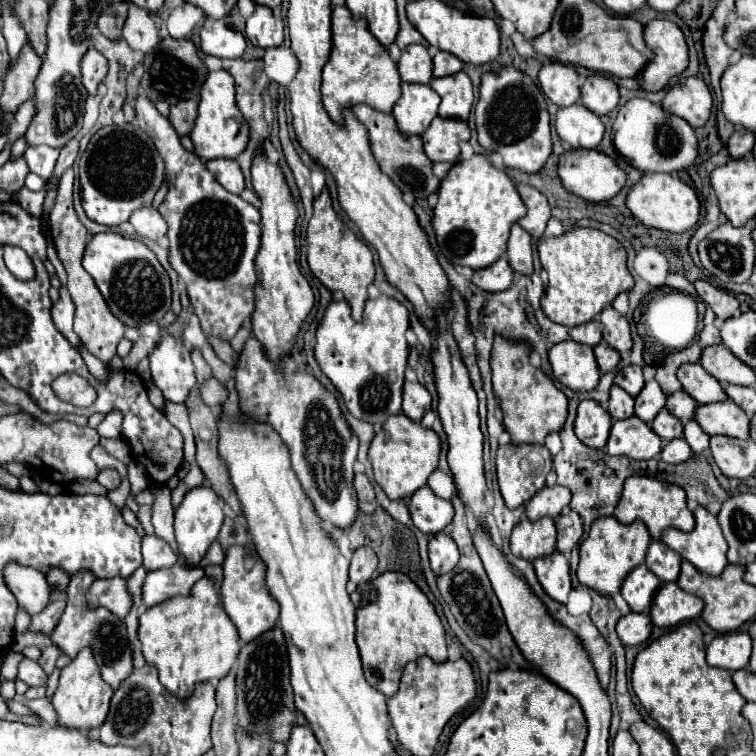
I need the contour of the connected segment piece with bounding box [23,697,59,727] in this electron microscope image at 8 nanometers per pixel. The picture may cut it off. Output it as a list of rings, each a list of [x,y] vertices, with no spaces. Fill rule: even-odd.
[[[44,697],[35,700],[23,700],[23,704],[25,704],[25,706],[27,706],[31,711],[35,712],[35,714],[39,714],[39,716],[49,725],[53,727],[59,726],[57,722],[57,714],[54,711],[49,698]]]

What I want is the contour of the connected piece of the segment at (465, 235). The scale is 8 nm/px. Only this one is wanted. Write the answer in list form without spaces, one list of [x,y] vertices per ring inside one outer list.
[[[473,154],[469,160],[459,160],[457,164],[453,164],[453,168],[443,178],[437,194],[439,194],[439,202],[433,210],[433,228],[437,234],[437,244],[439,244],[441,252],[449,258],[451,264],[469,266],[473,270],[487,268],[489,264],[493,264],[495,260],[499,260],[505,254],[511,226],[519,218],[523,218],[527,212],[527,208],[517,192],[517,186],[511,182],[511,178],[503,170],[495,168],[489,162],[487,154]]]

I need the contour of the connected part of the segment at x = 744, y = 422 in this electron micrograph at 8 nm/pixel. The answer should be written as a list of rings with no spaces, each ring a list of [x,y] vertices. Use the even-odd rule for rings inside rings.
[[[731,400],[697,406],[695,420],[707,434],[723,434],[739,440],[749,438],[749,416]]]

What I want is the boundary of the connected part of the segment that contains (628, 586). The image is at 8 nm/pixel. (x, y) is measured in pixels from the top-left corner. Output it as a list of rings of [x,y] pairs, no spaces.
[[[641,564],[625,578],[621,586],[621,596],[629,604],[631,612],[649,612],[649,604],[653,602],[659,586],[661,580],[645,564]]]

